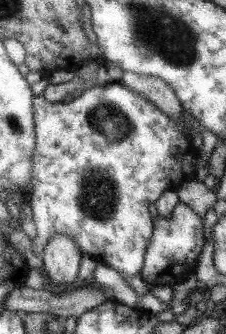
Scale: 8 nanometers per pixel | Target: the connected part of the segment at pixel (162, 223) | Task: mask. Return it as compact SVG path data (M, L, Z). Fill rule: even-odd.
M179 202L173 207L171 218L161 218L157 215L154 220L154 236L150 238L149 244L146 246L145 258L140 272L141 280L148 286L169 286L183 282L196 267L198 255L203 250L203 222L199 222L198 214L185 203Z

